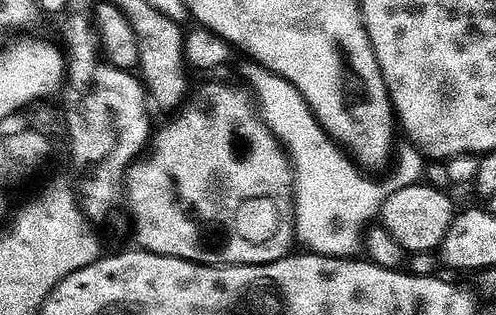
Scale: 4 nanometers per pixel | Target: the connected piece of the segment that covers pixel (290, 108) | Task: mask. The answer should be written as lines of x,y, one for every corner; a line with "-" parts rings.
256,62
245,63
243,79
248,83
246,86
253,92
269,129
291,157
295,173
295,233
298,242
304,243
307,246
304,248
312,255
338,259
358,256
365,243
367,228
380,218
385,190
327,135
305,97
293,84

